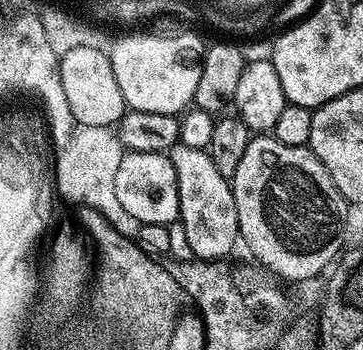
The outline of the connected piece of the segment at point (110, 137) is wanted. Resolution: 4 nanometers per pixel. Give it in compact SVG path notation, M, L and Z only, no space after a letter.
M70 116L70 130L64 134L50 134L55 191L64 199L78 206L96 209L104 213L116 232L134 236L142 230L142 224L124 211L115 196L116 173L124 153L124 147L117 133L107 126L80 124Z

